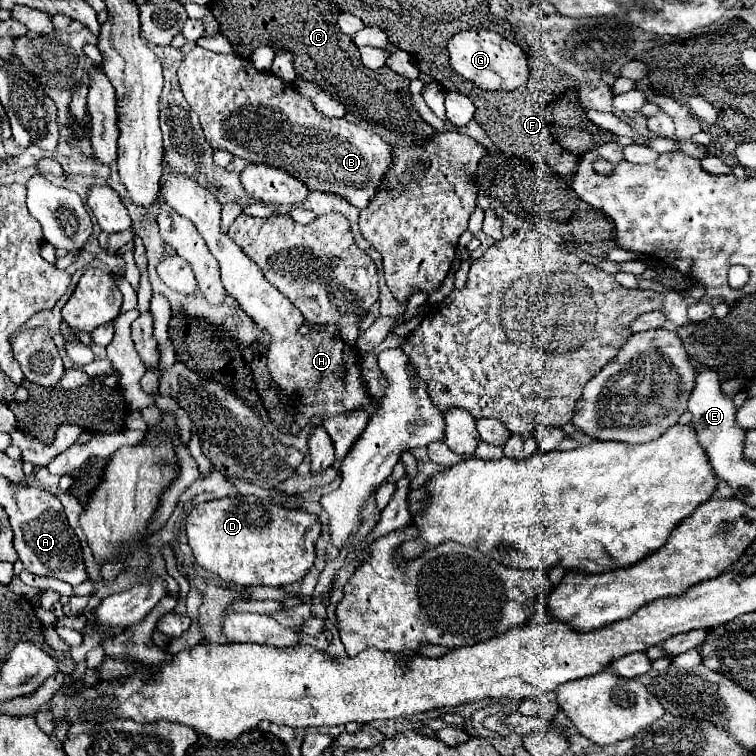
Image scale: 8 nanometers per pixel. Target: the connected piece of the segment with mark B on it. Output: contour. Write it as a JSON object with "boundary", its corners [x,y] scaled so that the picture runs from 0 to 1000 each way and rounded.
{"boundary":[[[255,62],[242,75],[234,99],[247,136],[263,152],[269,179],[279,197],[295,197],[311,208],[327,210],[329,216],[351,216],[382,226],[382,231],[398,237],[411,253],[451,258],[472,276],[485,274],[496,261],[499,247],[517,218],[517,194],[496,173],[480,171],[456,157],[430,155],[414,142],[411,131],[393,120],[388,110],[377,110],[361,97],[340,94],[332,78],[311,70],[282,70],[269,62]]]}

